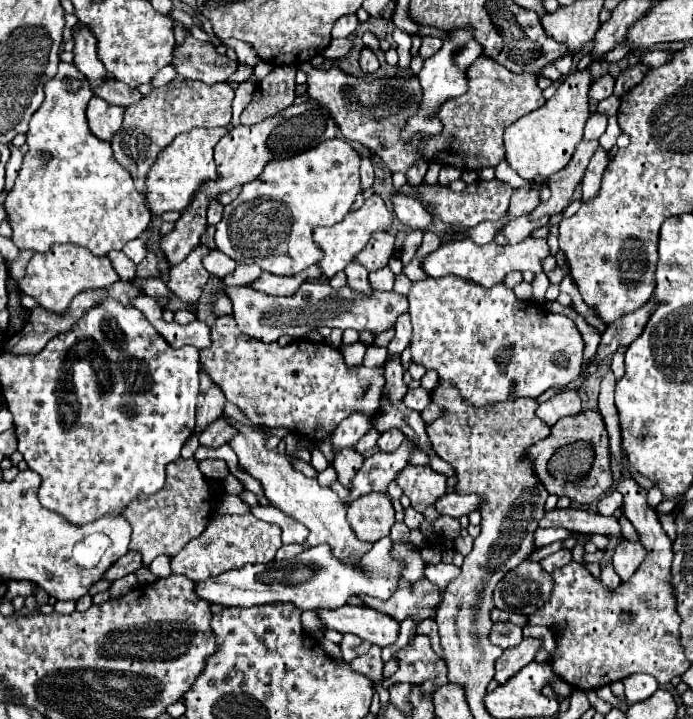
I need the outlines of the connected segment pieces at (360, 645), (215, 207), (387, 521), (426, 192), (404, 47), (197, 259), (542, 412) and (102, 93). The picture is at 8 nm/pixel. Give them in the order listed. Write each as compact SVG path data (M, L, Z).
M344 635L344 639L340 641L340 649L342 649L342 655L344 655L344 661L352 661L360 655L364 655L368 649L372 647L372 643L366 643L364 639L356 637L356 635Z
M212 201L212 203L208 205L208 225L216 225L216 223L220 223L220 219L222 219L222 211L224 211L224 205L220 205L218 201Z
M370 493L348 505L348 521L362 541L378 541L390 533L394 509L388 495Z
M492 179L492 181L476 181L472 185L468 185L464 191L460 193L452 193L448 187L440 187L440 185L426 185L422 189L422 197L424 203L432 203L436 205L436 215L454 229L470 229L476 227L482 221L490 221L490 219L500 219L506 209L508 209L508 199L512 195L512 187L508 187L506 183Z
M394 29L392 39L394 39L394 45L396 45L398 57L400 57L400 69L410 71L410 61L412 61L410 47L412 47L412 39L404 31L400 31L400 29Z
M196 247L182 263L170 269L168 275L168 289L174 297L178 297L184 303L194 303L202 295L202 287L210 279L210 273L202 265L202 257L208 255L210 249Z
M562 391L558 395L554 395L552 399L544 401L538 405L536 415L546 423L546 425L554 425L558 419L568 417L568 415L576 415L580 413L580 397L576 391Z
M110 79L110 81L104 81L102 85L98 87L92 87L94 95L102 97L104 101L108 103L114 103L114 105L120 105L120 107L128 107L132 103L138 103L142 99L142 95L132 89L132 87L126 87L124 83L116 81L116 79Z

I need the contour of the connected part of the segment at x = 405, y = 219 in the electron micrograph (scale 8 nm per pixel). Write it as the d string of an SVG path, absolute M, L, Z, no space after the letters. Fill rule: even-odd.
M392 193L390 201L392 201L392 211L404 225L408 225L412 229L422 229L422 231L426 231L430 227L432 217L416 197Z

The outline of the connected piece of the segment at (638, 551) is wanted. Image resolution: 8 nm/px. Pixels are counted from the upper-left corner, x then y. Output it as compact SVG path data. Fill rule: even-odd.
M622 539L616 545L616 551L612 555L612 563L614 563L614 569L620 575L620 579L628 581L634 575L634 571L640 567L644 557L646 557L646 549L640 543L632 543L632 541Z

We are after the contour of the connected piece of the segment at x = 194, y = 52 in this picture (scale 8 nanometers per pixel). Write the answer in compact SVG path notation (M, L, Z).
M188 35L180 45L174 45L172 67L186 79L214 85L220 81L228 81L238 63L230 61L226 55L220 55L212 43L198 41Z

